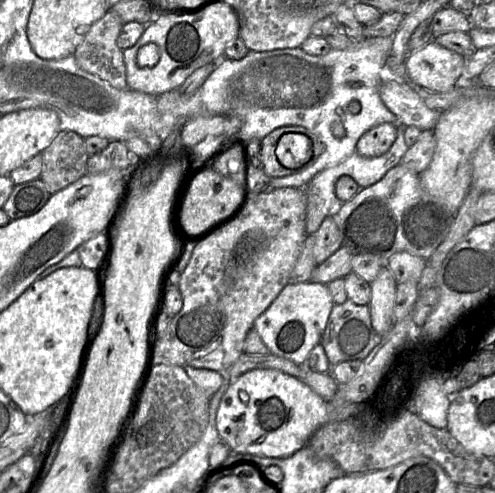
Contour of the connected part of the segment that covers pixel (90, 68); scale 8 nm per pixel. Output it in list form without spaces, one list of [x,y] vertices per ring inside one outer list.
[[[107,12],[92,25],[74,52],[81,69],[120,90],[128,88],[123,50],[117,45],[123,25],[116,12]]]

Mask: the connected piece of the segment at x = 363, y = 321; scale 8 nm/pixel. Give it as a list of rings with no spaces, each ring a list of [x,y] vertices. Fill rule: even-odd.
[[[350,300],[342,304],[335,304],[320,344],[324,348],[330,365],[367,358],[378,345],[377,334],[372,327],[368,305],[357,305]]]

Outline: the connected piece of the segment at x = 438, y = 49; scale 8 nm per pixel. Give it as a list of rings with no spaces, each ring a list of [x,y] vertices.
[[[434,40],[409,53],[405,60],[408,78],[431,92],[447,92],[459,85],[466,57],[449,50]]]

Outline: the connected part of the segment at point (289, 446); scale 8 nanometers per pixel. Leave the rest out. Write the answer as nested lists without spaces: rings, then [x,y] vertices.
[[[253,369],[230,383],[221,398],[216,415],[218,434],[232,452],[270,458],[292,455],[307,444],[319,427],[328,422],[328,402],[300,379],[275,369]]]

